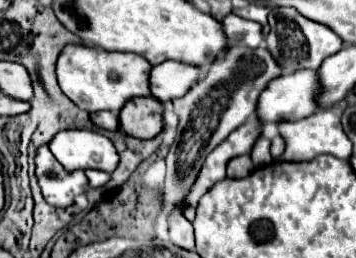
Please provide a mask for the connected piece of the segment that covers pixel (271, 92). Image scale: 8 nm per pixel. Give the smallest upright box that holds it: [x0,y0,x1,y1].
[257,70,317,124]

